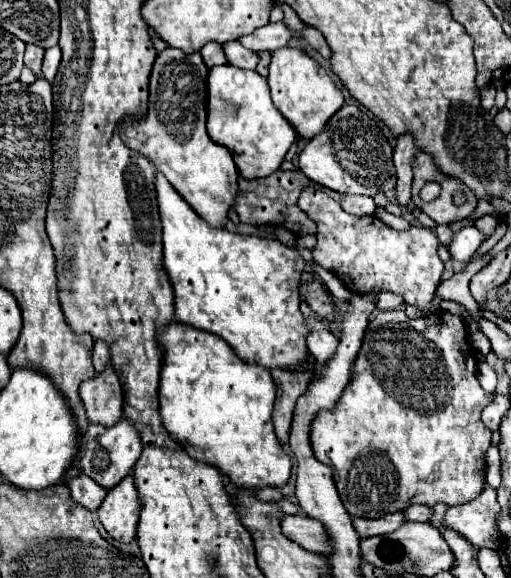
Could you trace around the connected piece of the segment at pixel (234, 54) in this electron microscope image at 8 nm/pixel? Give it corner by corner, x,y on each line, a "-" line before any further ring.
237,40
223,44
223,50
225,50
225,56
227,56
227,62
229,62
229,64
233,64
233,66
237,66
237,68
255,70
257,60
259,60
257,52
247,50
247,48
241,46

